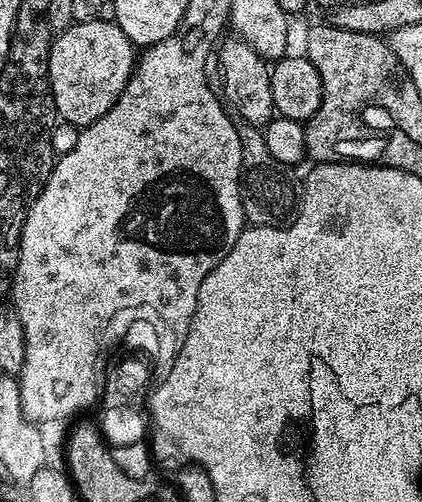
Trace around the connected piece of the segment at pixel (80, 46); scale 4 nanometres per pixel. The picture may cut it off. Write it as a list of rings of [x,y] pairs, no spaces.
[[[99,16],[87,22],[75,22],[63,34],[57,35],[50,44],[50,91],[54,97],[57,117],[74,126],[90,126],[124,92],[134,70],[136,47],[124,36],[117,22]]]

